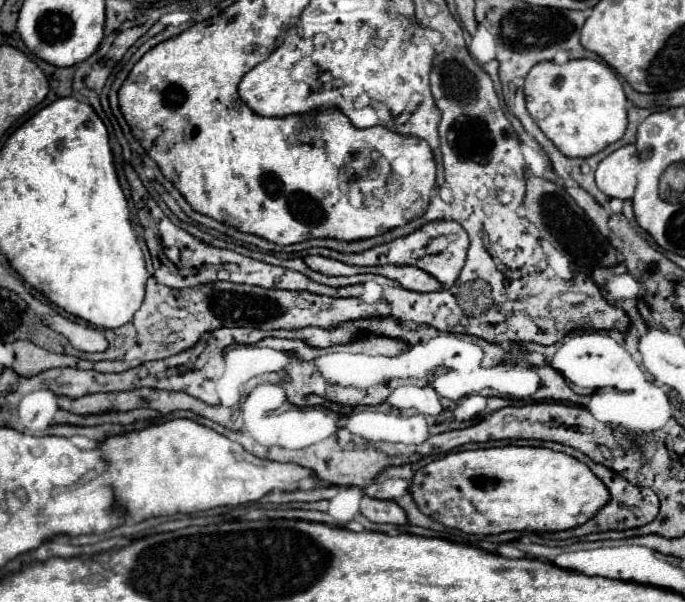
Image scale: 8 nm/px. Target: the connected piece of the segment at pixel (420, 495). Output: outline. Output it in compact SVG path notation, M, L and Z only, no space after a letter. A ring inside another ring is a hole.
M518 445L450 453L422 467L410 491L420 511L446 527L474 535L574 529L610 503L608 487L576 457Z

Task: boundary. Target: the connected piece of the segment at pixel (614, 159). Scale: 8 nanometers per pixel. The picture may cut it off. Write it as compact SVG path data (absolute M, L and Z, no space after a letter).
M624 145L610 153L596 169L598 189L616 199L632 199L640 169L638 151L634 145Z

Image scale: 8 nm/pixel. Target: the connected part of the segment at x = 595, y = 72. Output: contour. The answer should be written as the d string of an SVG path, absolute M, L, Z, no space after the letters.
M572 59L564 65L556 65L552 61L538 63L532 67L532 71L526 77L524 85L526 93L526 107L532 119L538 123L538 127L544 131L544 135L566 155L566 157L592 157L604 147L616 143L622 139L628 119L628 101L624 95L622 83L614 69L610 69L606 63L594 61L594 59Z

